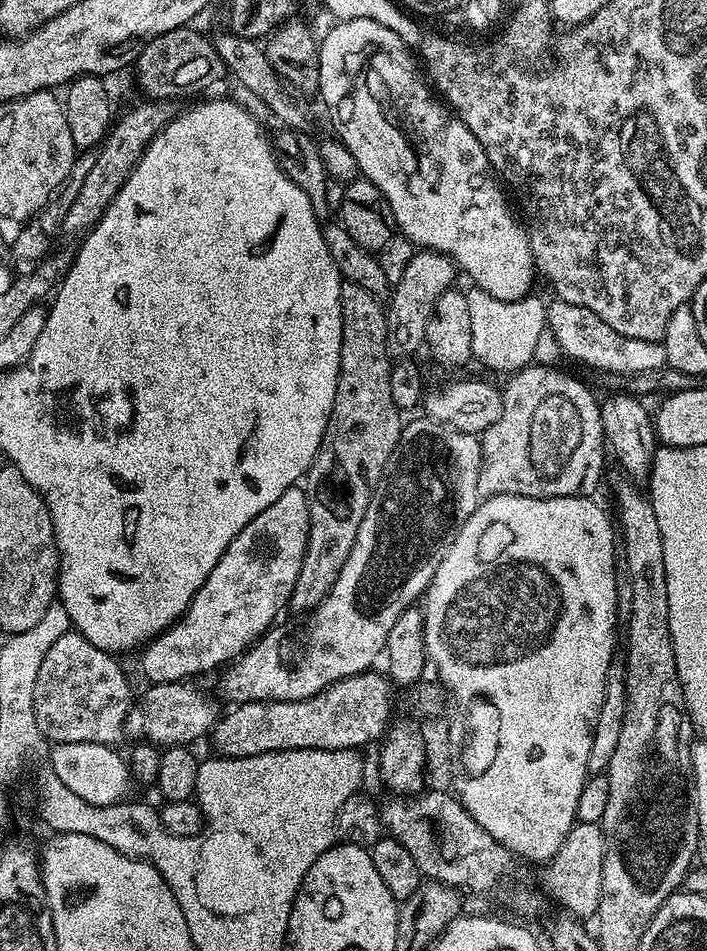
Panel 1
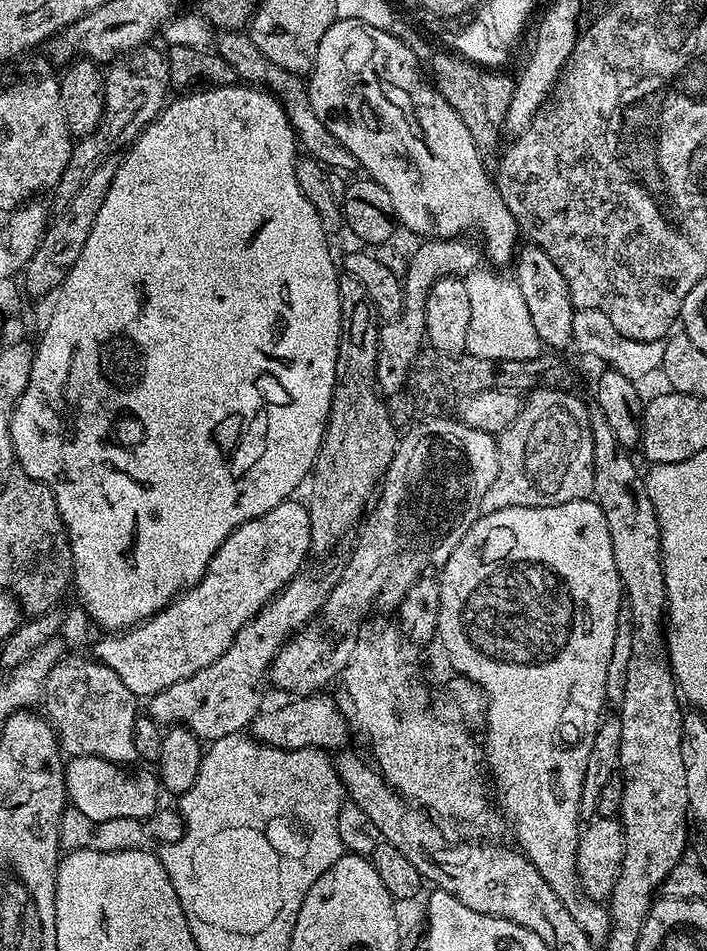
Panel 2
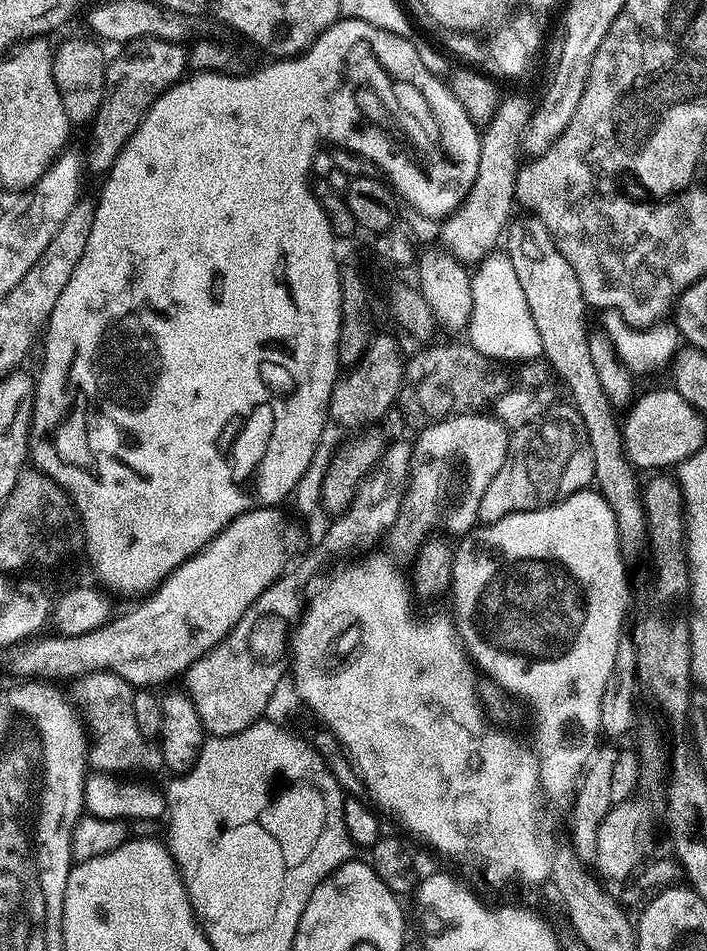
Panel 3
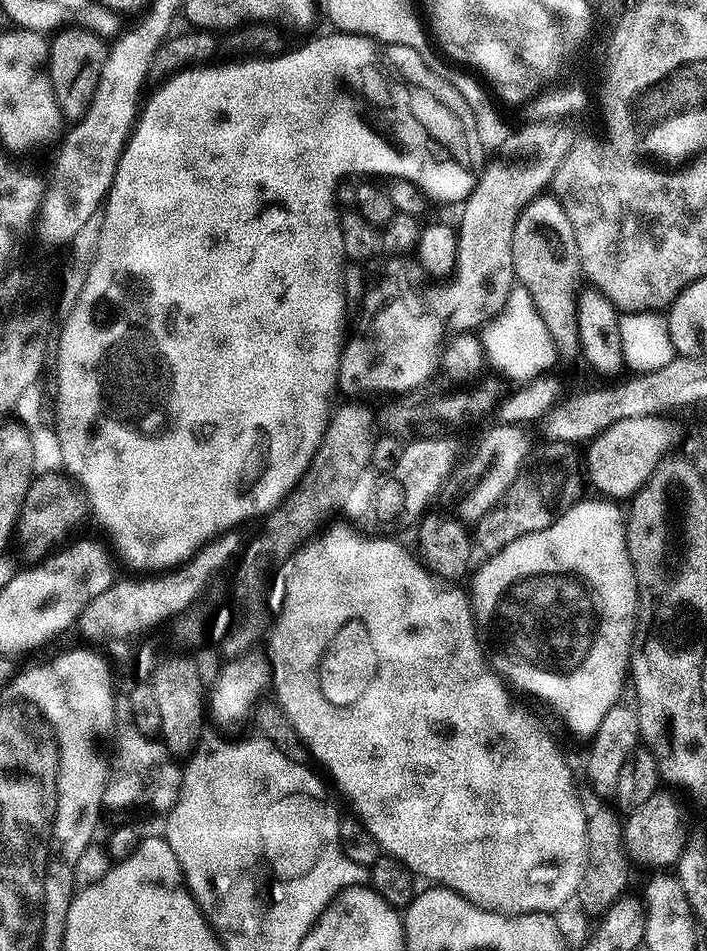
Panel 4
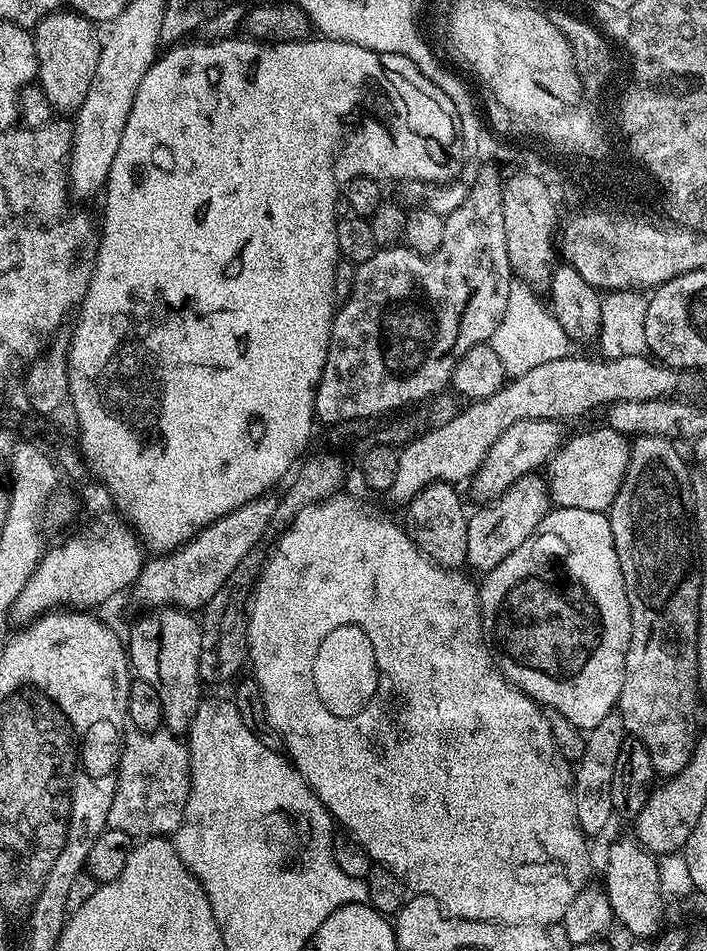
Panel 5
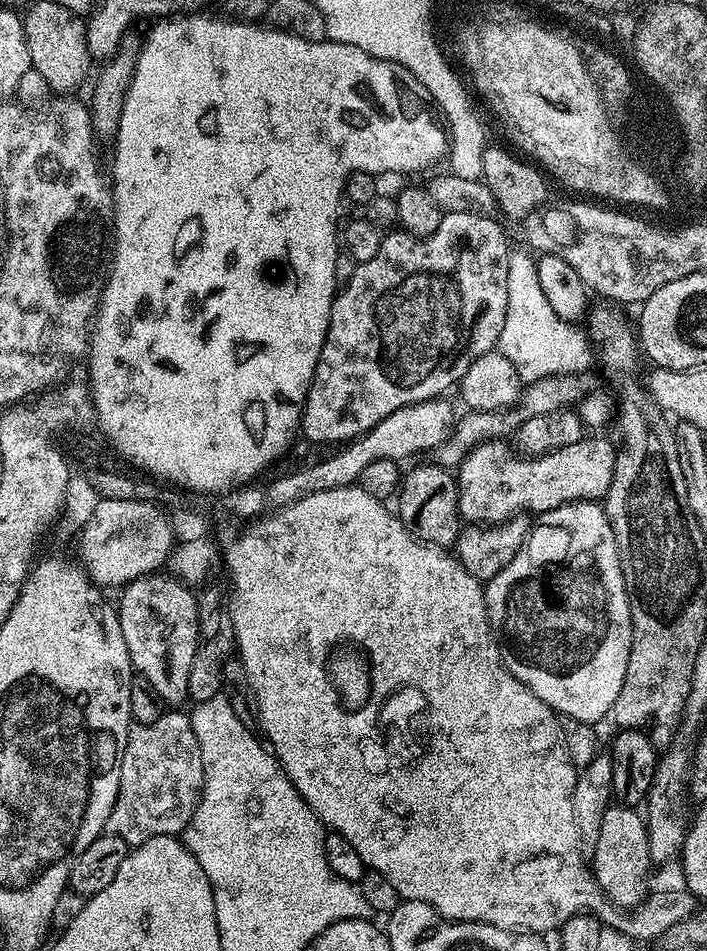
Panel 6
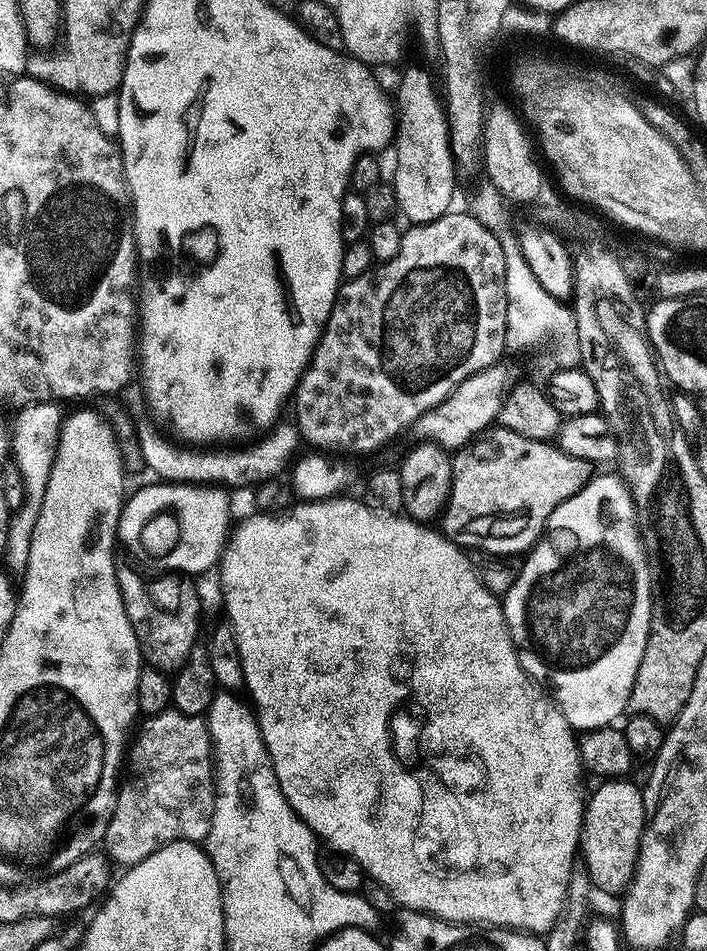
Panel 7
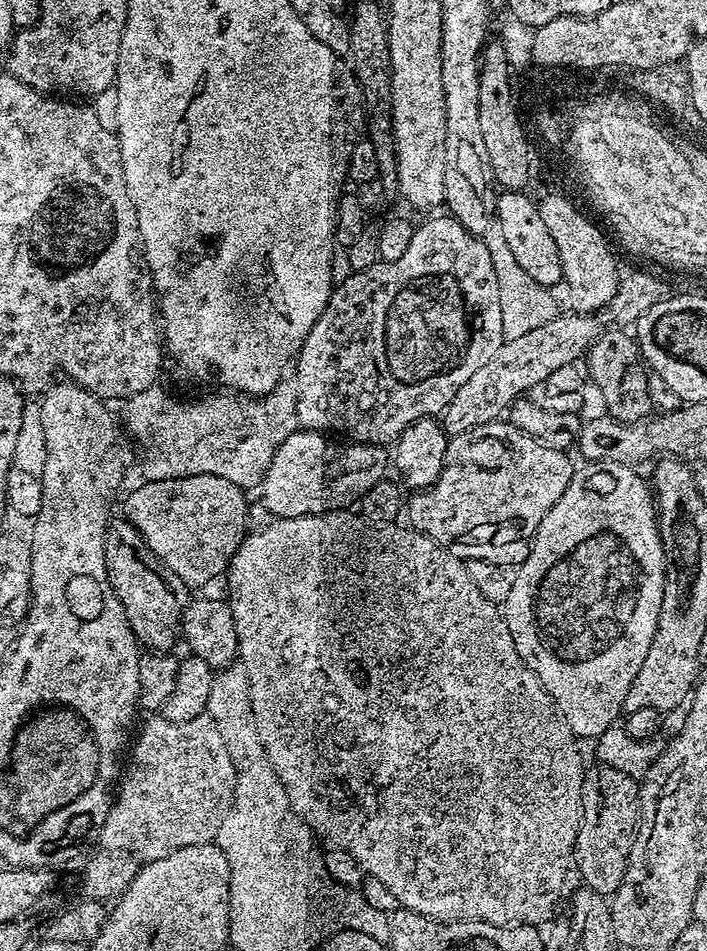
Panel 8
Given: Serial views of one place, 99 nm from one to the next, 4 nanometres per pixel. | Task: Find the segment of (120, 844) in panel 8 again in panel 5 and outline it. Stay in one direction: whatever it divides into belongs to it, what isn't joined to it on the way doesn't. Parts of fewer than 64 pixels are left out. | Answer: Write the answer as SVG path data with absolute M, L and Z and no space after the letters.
M157 730L147 734L132 734L129 740L127 737L115 775L116 789L114 790L114 798L110 802L112 822L108 828L114 831L124 831L133 838L164 838L175 833L184 821L188 791L192 785L193 759L194 756L189 745L179 735L167 730Z

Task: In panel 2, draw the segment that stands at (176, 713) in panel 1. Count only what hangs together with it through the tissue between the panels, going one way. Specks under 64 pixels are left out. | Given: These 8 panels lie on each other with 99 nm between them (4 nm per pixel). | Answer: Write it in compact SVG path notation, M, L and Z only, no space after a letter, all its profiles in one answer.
M307 570L298 572L295 578L284 586L282 592L273 596L238 632L235 642L227 648L221 658L216 659L210 666L196 671L190 678L147 697L147 715L161 726L186 727L204 742L241 733L251 725L253 718L261 709L262 673L267 673L285 640L315 619L328 601L338 580L339 575L334 572L324 572L316 576Z

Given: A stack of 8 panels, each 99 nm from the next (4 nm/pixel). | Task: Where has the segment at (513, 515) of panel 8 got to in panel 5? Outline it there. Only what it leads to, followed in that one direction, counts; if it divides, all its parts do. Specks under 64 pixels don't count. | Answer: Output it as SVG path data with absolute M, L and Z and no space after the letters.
M607 426L571 436L561 443L546 465L546 483L551 503L562 508L607 513L624 484L624 476L629 475L629 437Z

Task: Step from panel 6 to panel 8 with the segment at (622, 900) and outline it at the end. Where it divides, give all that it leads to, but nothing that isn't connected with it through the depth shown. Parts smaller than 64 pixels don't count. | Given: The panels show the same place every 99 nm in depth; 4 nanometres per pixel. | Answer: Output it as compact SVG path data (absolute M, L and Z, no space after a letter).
M589 767L582 782L580 829L576 835L574 868L580 871L583 887L610 898L622 886L632 843L640 823L640 785L621 770Z

